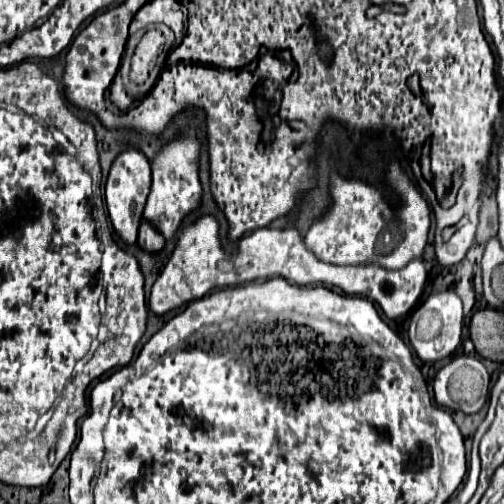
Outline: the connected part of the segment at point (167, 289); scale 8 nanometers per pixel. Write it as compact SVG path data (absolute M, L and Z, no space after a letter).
M204 215L198 217L192 225L188 225L176 241L170 261L166 263L162 275L156 279L152 287L150 309L158 315L164 315L170 309L204 297L208 291L216 287L230 287L236 283L244 283L248 279L270 279L274 275L284 277L296 285L330 285L340 287L346 295L364 295L370 301L376 301L388 319L398 319L406 315L416 305L426 281L426 269L420 257L412 259L408 265L396 271L382 269L374 263L356 267L324 263L316 259L312 251L306 247L298 227L262 227L256 231L256 235L244 235L232 248L225 249L220 241L220 225L216 217Z

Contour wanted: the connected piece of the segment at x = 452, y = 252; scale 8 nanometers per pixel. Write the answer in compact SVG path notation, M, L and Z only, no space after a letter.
M468 223L460 227L448 241L444 237L436 237L436 257L440 265L450 267L454 263L460 263L474 241L474 231L476 231L476 223Z

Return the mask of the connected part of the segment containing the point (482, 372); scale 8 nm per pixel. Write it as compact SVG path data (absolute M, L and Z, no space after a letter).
M458 355L434 377L434 399L440 407L476 413L488 397L490 377L484 363L472 355Z

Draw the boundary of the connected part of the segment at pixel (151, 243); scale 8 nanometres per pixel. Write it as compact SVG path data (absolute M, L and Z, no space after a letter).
M142 219L142 225L138 229L138 245L146 251L160 251L164 247L164 237L162 233L146 219Z

